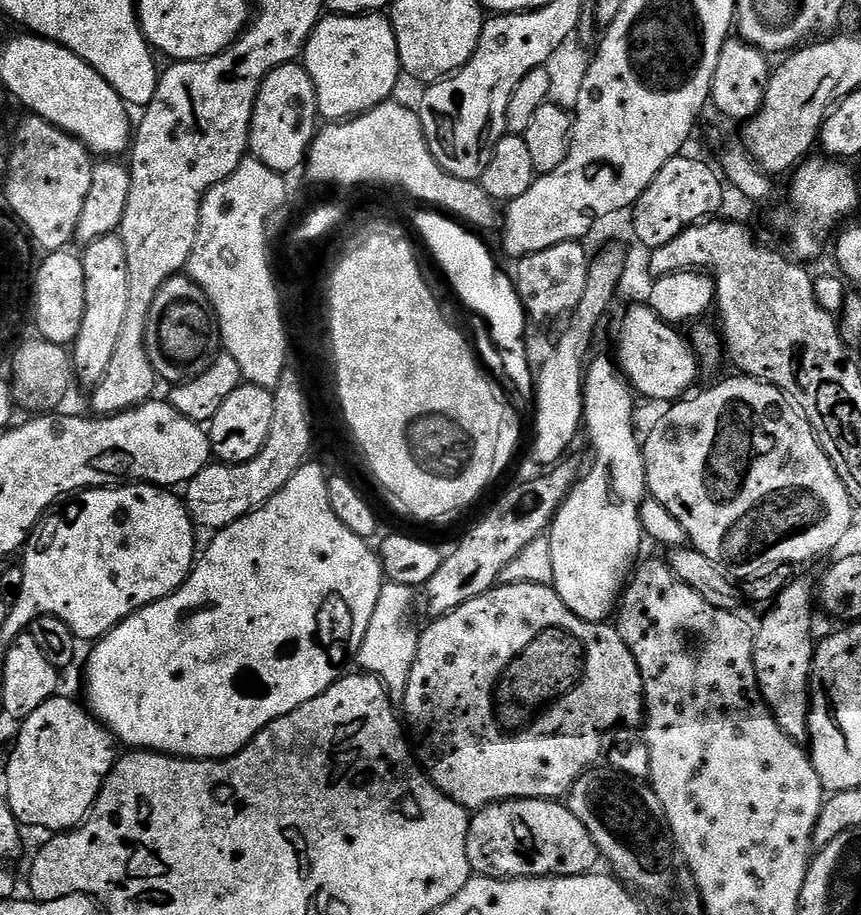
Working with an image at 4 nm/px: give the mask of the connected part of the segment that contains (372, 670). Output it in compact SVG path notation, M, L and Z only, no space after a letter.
M385 583L378 594L378 606L374 606L374 614L370 614L370 626L366 626L366 638L362 638L362 646L354 653L354 664L359 671L376 676L384 683L392 703L400 706L404 703L406 686L410 682L410 670L414 666L414 658L418 654L420 632L408 619L412 616L413 593L401 584Z

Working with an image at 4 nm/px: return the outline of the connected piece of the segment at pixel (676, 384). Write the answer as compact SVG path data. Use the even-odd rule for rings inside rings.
M640 302L637 308L632 308L624 316L624 325L620 328L620 337L616 340L616 356L619 371L622 373L624 380L628 382L633 393L649 396L652 400L668 400L675 402L689 391L688 387L696 380L696 368L698 361L695 353L692 351L692 345L687 339L684 340L679 336L677 329L668 324L654 310L649 308L647 303Z

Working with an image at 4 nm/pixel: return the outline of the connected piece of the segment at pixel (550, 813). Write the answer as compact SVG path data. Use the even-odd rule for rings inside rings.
M503 800L497 804L489 804L487 808L481 808L468 821L468 837L466 838L466 854L470 858L470 866L473 873L480 878L511 878L523 880L538 876L586 876L593 871L592 868L598 861L598 853L594 838L590 838L590 830L574 818L574 814L568 808L567 803L554 800Z

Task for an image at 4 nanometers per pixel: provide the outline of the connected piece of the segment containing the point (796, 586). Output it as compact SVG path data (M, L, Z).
M793 579L784 587L781 592L777 593L776 599L771 601L768 613L760 620L760 625L755 625L752 645L754 646L754 670L756 671L756 681L760 684L760 697L764 699L772 716L778 722L778 726L789 736L791 740L804 742L808 739L808 710L810 707L810 677L812 675L812 653L814 651L814 639L812 640L812 604L814 608L814 588L804 580Z

